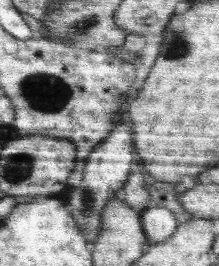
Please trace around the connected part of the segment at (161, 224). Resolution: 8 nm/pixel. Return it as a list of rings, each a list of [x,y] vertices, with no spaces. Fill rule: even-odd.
[[[149,207],[140,214],[149,244],[167,240],[179,226],[176,217],[167,208]]]

